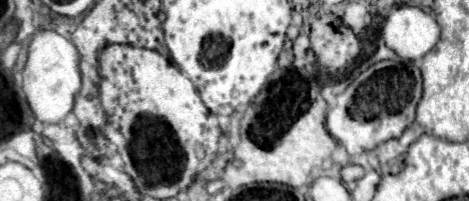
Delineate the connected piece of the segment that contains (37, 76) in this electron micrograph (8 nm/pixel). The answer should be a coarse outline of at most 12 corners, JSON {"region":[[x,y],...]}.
{"region":[[32,36],[22,92],[40,122],[62,122],[80,90],[78,50]]}

